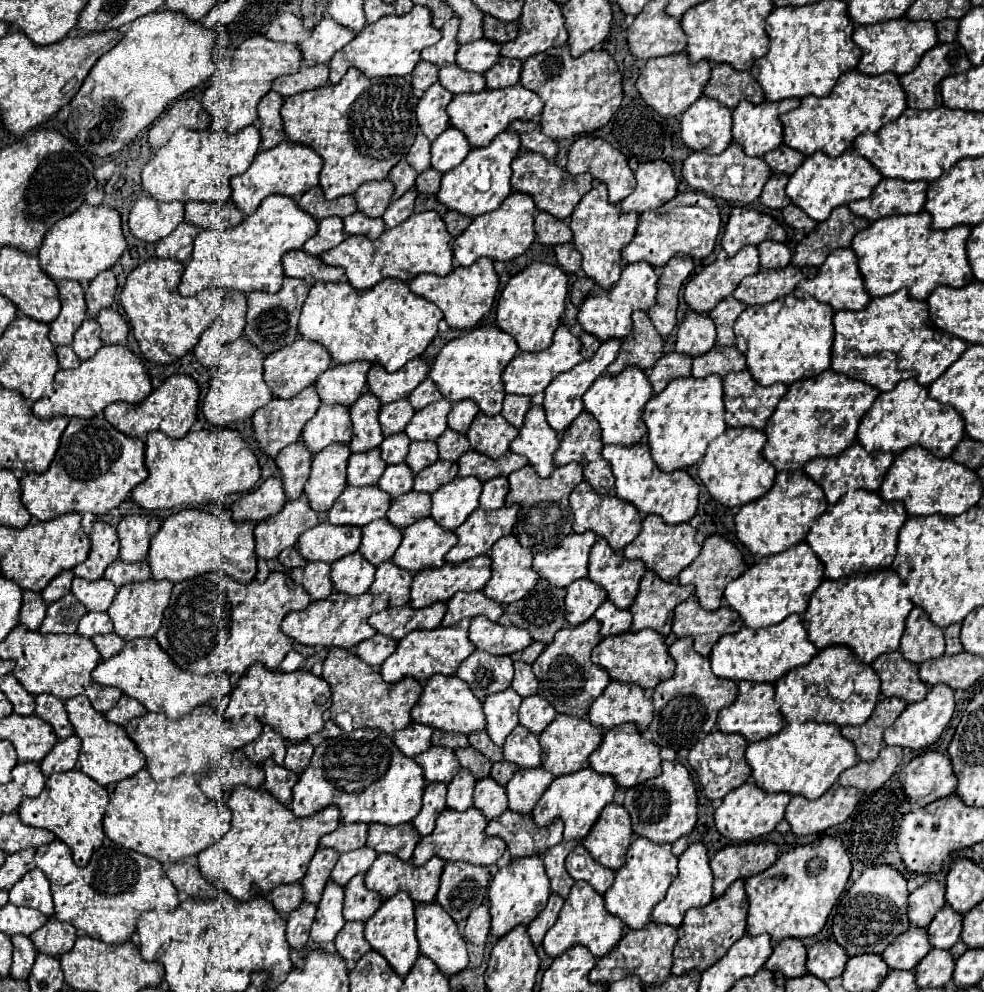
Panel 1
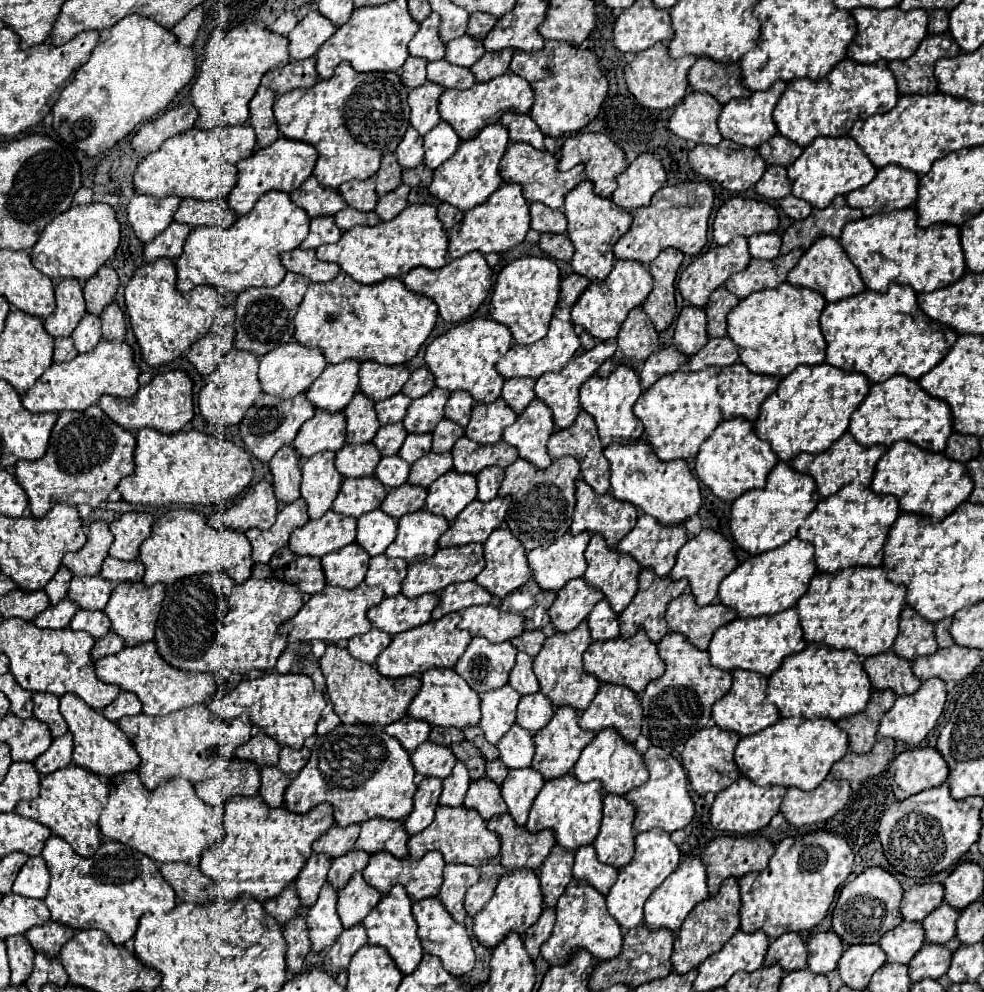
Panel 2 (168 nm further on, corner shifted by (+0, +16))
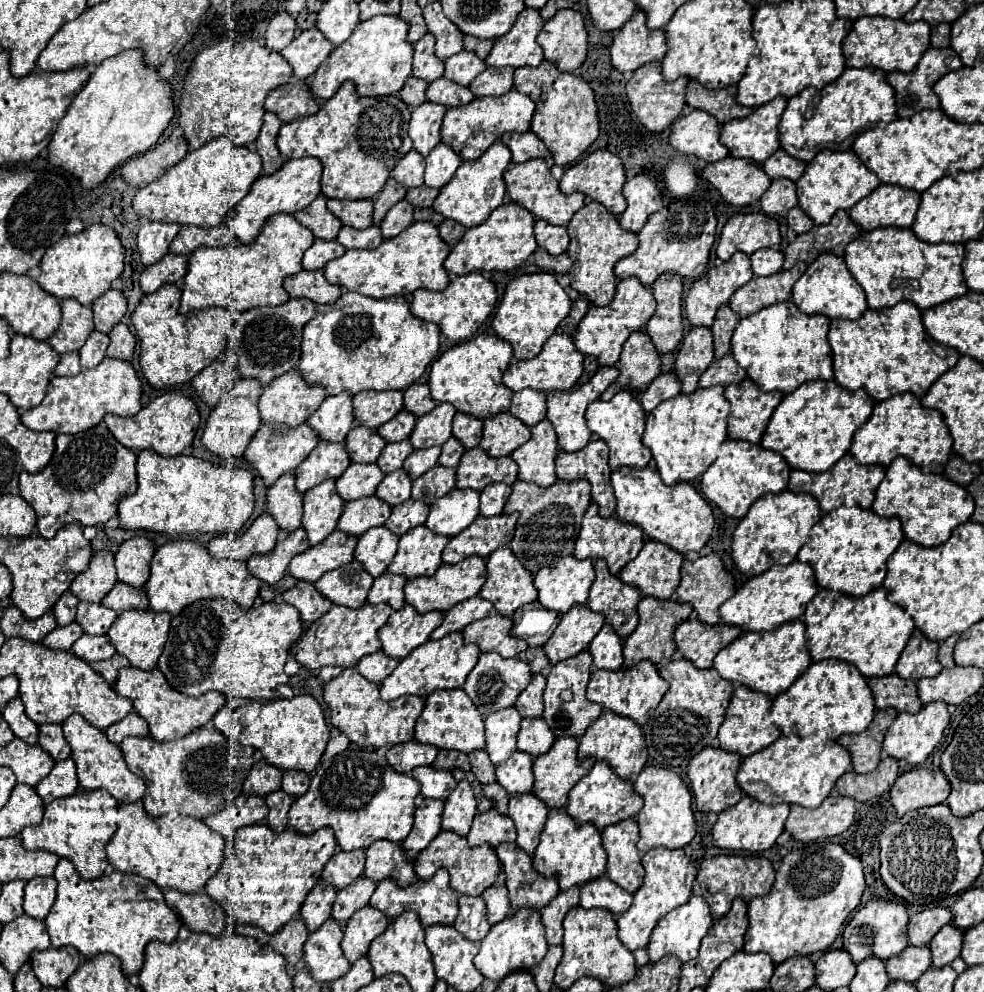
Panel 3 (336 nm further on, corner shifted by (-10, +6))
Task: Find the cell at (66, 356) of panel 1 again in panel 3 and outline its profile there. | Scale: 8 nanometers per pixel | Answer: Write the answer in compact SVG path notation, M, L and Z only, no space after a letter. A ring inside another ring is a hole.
M66 352L60 356L60 362L58 362L54 374L56 376L76 376L76 374L80 374L80 370L82 370L82 366L80 366L78 352Z

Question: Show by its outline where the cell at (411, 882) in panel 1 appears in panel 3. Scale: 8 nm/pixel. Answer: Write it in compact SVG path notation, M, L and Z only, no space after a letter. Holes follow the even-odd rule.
M438 868L438 872L430 880L416 880L412 886L398 886L392 878L384 878L378 882L376 892L370 898L370 904L378 910L382 910L390 920L400 916L404 910L414 910L420 916L422 926L430 924L452 924L458 910L456 910L456 898L458 894L450 888L450 876L446 868Z

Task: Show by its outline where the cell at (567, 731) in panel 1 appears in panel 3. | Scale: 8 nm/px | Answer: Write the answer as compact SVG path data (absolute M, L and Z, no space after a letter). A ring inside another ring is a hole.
M562 736L556 738L554 746L542 754L534 758L534 788L532 792L546 802L548 808L560 808L566 806L568 802L568 792L570 788L590 772L590 768L594 766L594 758L588 756L584 760L578 760L578 738L576 736Z

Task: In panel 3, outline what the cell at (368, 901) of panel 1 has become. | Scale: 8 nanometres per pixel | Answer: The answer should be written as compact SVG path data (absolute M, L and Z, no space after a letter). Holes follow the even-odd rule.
M370 904L356 910L354 916L344 926L342 950L344 950L346 958L348 958L348 962L354 962L362 954L366 954L370 942L376 936L380 936L386 930L386 926L388 926L386 914L372 908Z

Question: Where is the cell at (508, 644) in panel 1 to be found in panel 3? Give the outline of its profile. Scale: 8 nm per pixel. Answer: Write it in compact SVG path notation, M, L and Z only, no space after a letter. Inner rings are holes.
M488 614L482 620L476 620L464 628L464 642L476 644L482 652L498 652L504 658L518 656L528 648L520 638L512 638L514 622L500 614Z

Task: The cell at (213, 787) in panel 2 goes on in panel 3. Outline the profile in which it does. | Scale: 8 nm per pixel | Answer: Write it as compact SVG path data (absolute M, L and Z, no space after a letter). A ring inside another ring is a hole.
M240 794L230 802L230 806L226 806L214 814L208 814L204 818L204 822L212 830L220 832L224 836L224 840L232 840L238 828L262 822L262 820L266 820L266 814L268 814L268 806L262 796Z

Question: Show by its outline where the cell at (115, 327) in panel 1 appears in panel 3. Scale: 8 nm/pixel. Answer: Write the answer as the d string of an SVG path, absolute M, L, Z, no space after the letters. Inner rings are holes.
M120 322L112 328L112 332L108 336L110 336L110 346L108 346L106 354L112 358L130 360L134 354L134 346L136 346L136 338L132 336L130 328Z

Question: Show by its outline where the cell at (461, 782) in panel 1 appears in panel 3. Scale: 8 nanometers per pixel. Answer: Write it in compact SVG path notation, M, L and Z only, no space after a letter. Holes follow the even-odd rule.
M460 780L454 792L448 796L444 814L442 814L442 828L444 830L454 830L462 836L468 834L472 818L476 814L476 798L472 792L470 782Z

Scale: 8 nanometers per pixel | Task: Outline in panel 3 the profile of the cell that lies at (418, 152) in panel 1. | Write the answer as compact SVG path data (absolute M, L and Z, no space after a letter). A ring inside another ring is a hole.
M410 150L392 170L392 178L398 180L402 186L406 188L414 188L414 186L422 186L424 184L424 156L416 150Z

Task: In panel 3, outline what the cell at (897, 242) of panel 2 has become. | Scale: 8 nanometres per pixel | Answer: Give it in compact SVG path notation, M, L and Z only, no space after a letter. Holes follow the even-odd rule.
M876 228L864 232L856 242L850 242L844 252L844 260L852 276L866 292L870 308L888 308L896 302L910 300L920 310L938 306L946 300L964 296L968 286L962 278L962 244L928 244L916 238L910 228Z

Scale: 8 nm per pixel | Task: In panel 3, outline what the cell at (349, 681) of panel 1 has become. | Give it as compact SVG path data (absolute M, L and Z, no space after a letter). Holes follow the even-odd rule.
M356 666L344 668L336 678L332 678L324 686L324 700L330 708L330 722L342 730L350 742L358 744L360 748L374 746L382 748L386 744L394 746L400 742L408 742L414 736L416 718L424 710L424 700L418 696L404 696L392 702L384 702L380 698L380 688L374 682L368 682Z

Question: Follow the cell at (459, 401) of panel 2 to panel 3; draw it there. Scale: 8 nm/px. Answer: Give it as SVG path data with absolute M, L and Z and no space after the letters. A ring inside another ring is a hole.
M456 412L452 432L464 444L464 448L474 448L482 438L482 420L464 412Z

